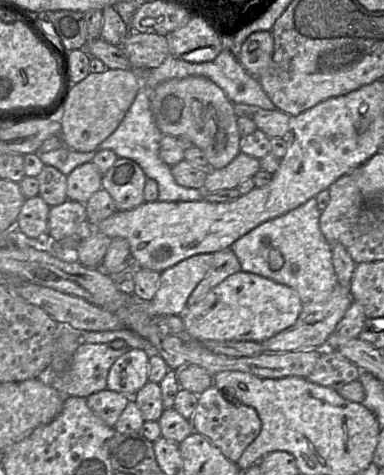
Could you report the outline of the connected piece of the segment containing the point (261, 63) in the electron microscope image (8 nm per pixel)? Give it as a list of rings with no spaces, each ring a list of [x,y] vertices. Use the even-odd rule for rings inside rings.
[[[256,31],[242,44],[238,60],[252,76],[259,78],[269,67],[274,50],[271,31]]]

